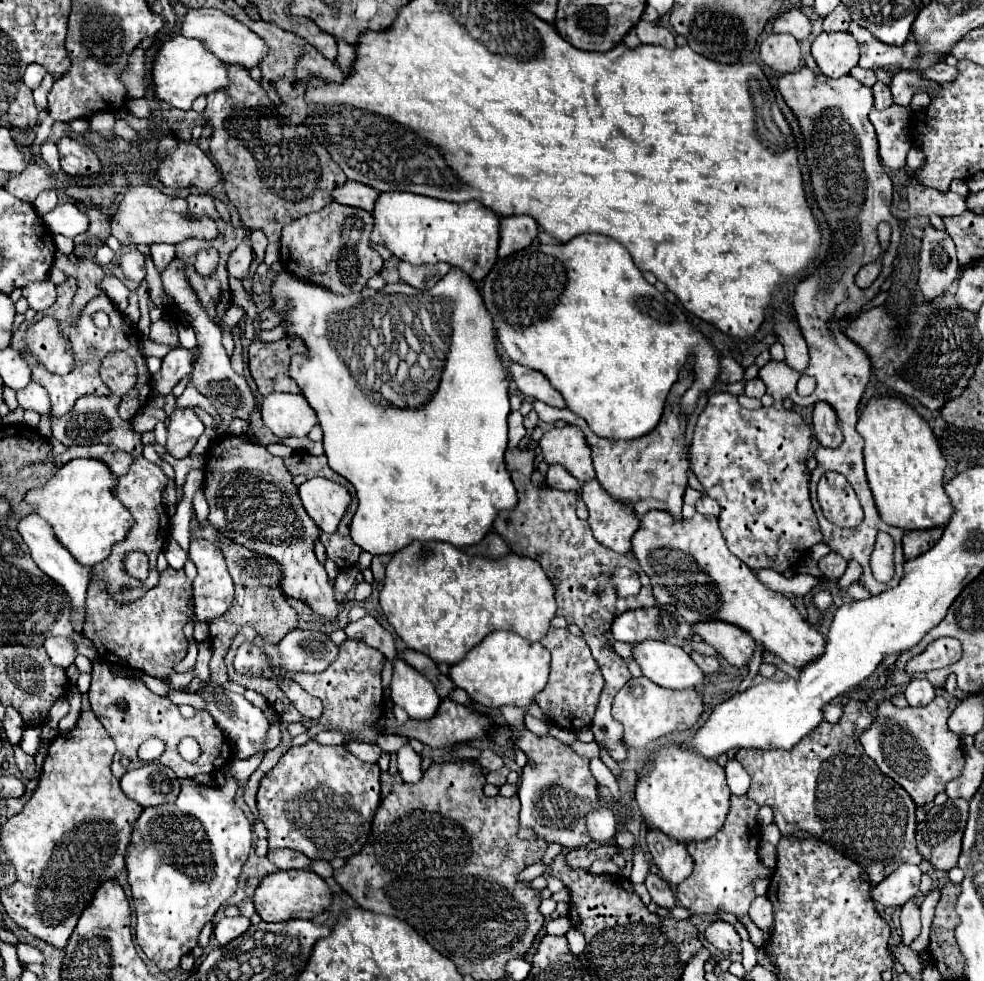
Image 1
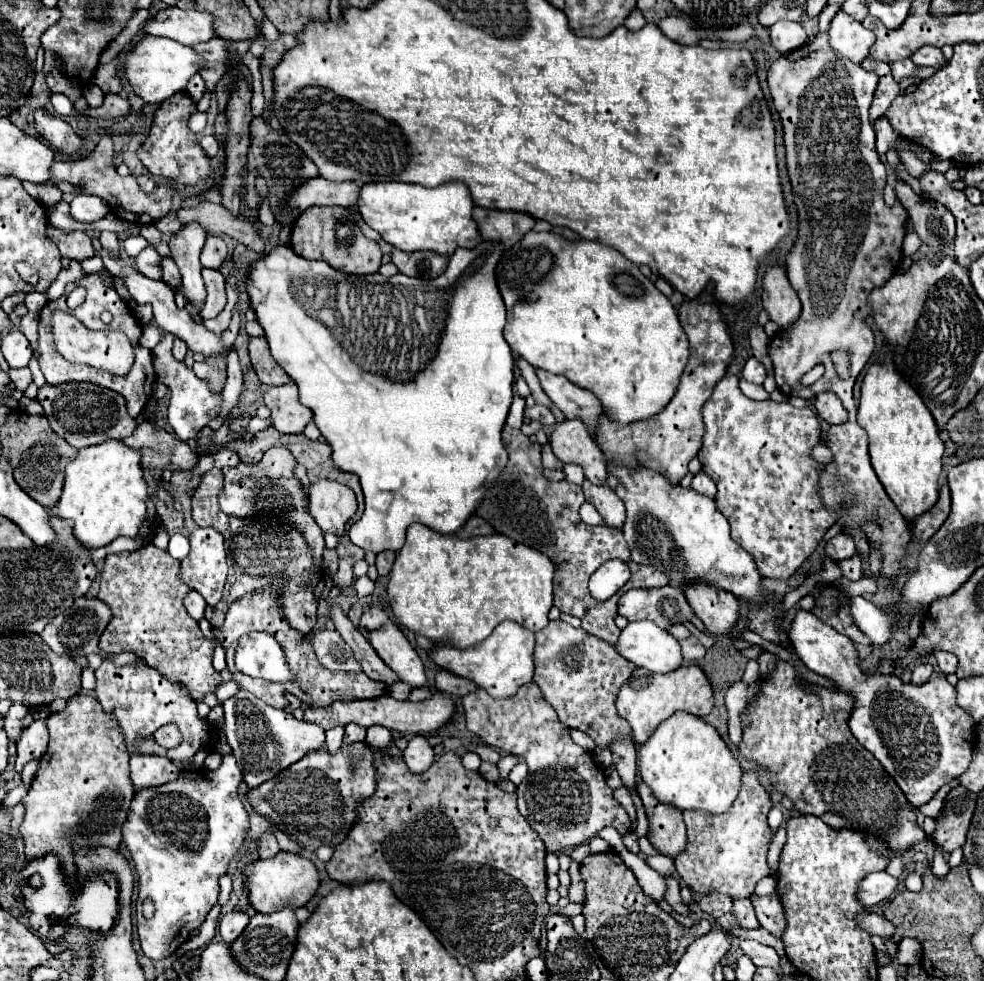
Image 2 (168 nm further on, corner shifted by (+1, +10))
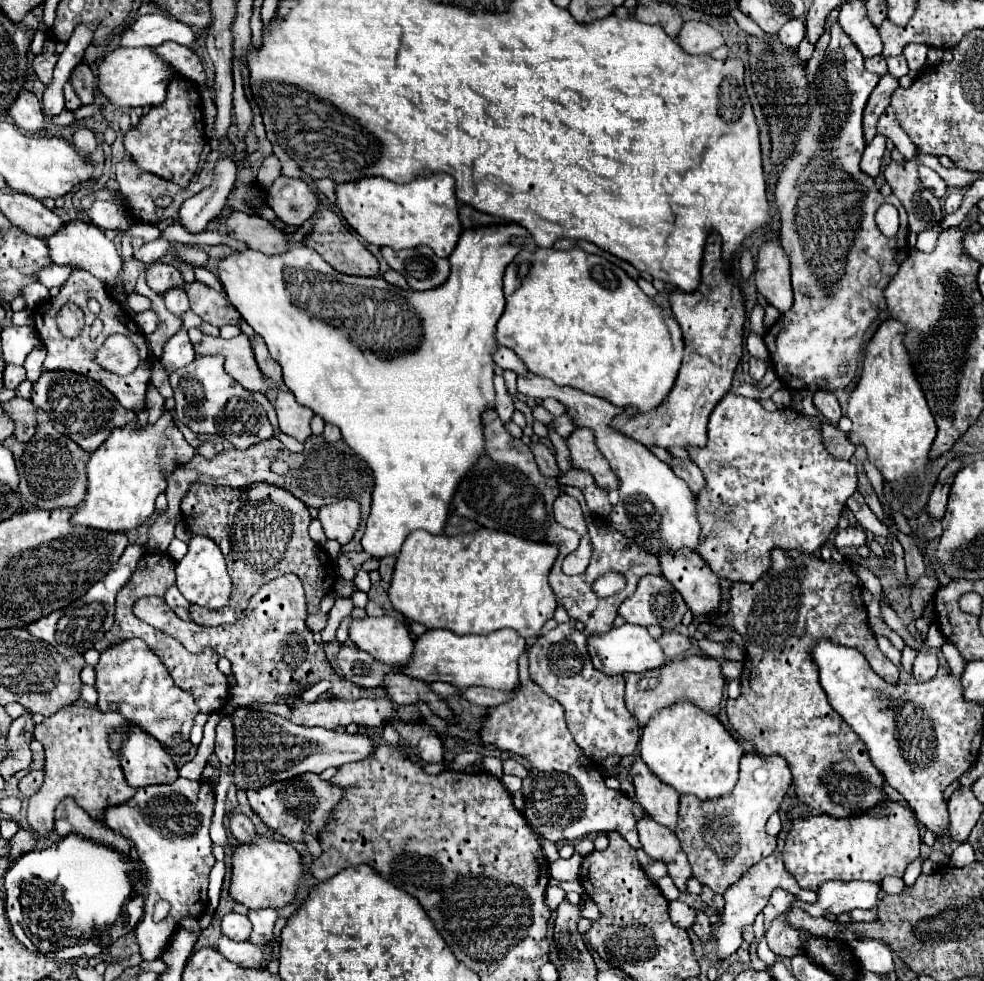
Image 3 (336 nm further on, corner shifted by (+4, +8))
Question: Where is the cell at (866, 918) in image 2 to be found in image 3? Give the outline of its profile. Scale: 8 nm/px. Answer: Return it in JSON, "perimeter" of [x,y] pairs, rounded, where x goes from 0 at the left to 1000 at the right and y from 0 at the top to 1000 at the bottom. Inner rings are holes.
{"perimeter":[[[866,928],[862,932],[852,934],[854,940],[888,940],[890,928]]]}

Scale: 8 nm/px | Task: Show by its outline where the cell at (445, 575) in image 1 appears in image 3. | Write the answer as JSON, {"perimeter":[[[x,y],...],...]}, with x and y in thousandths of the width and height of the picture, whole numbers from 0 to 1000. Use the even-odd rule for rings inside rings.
{"perimeter":[[[488,538],[478,544],[453,546],[421,540],[415,544],[409,563],[404,565],[398,595],[394,601],[398,618],[415,632],[427,634],[433,640],[453,640],[465,648],[472,646],[498,646],[508,640],[522,640],[533,650],[543,650],[553,634],[563,628],[565,610],[557,595],[557,585],[567,567],[567,559],[559,555],[543,555],[502,540]]]}

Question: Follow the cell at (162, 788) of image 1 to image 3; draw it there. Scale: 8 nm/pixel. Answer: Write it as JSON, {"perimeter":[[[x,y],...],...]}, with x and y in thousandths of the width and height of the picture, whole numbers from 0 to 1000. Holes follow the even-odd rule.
{"perimeter":[[[132,740],[126,758],[122,748],[116,748],[114,762],[122,767],[124,785],[134,803],[177,797],[181,793],[179,781],[173,781],[169,777],[175,775],[173,767],[142,742]]]}

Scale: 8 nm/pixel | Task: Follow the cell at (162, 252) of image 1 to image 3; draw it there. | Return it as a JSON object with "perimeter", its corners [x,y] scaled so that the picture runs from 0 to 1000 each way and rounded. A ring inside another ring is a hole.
{"perimeter":[[[177,292],[173,296],[167,298],[167,308],[169,308],[169,314],[175,318],[175,320],[181,320],[185,322],[193,312],[191,312],[191,302],[189,302],[189,296],[183,294],[183,292]]]}

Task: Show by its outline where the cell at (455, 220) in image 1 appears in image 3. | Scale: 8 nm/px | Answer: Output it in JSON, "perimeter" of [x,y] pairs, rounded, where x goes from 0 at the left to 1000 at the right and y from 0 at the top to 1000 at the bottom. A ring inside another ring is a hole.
{"perimeter":[[[433,177],[433,179],[425,179],[423,183],[419,183],[415,188],[400,188],[400,186],[388,183],[388,181],[372,181],[372,183],[364,183],[364,186],[356,186],[356,188],[343,188],[341,204],[343,204],[343,210],[346,210],[352,226],[372,247],[382,249],[382,251],[396,251],[398,255],[435,251],[445,261],[455,263],[470,239],[470,230],[467,230],[467,222],[465,222],[465,204],[463,204],[461,196],[463,196],[463,188],[455,177]]]}

